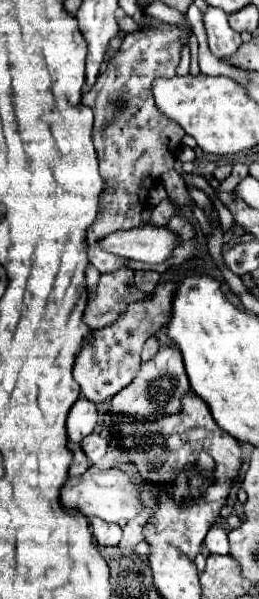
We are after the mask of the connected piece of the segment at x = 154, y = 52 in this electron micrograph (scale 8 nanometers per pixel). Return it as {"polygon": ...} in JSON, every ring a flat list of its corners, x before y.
{"polygon":[[187,18,181,26,161,22,155,28,125,34,121,50,107,62,107,70,81,98,83,106,89,106,95,114,93,144,97,150,99,174,105,182,99,196,97,220,87,228,87,256,99,272,111,272,125,266,123,258,115,258,113,254,99,250,99,238,117,230,141,226,141,212,147,204,147,188,155,184,153,172,169,172,173,168,175,152,185,132,177,122,157,110,151,82,155,76,175,76,175,68,181,60,181,48,189,44,189,34,191,24]]}

